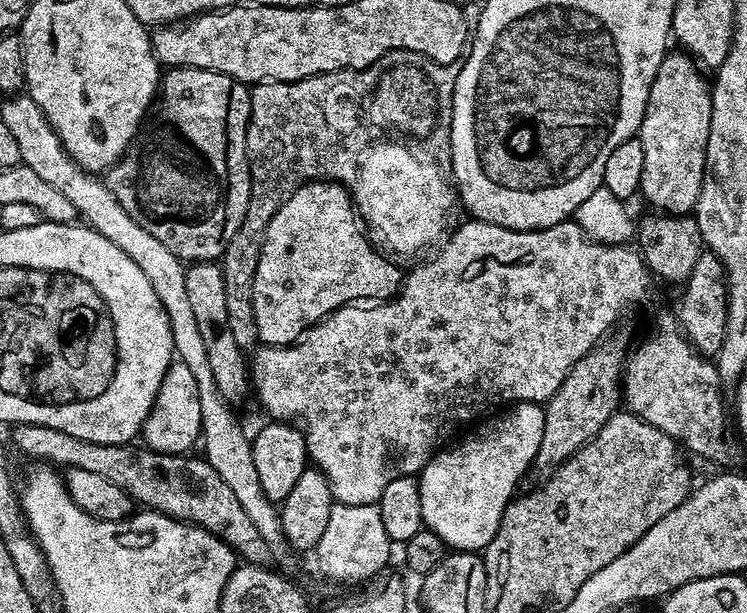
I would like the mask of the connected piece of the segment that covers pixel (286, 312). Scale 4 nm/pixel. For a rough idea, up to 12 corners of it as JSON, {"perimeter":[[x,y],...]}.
{"perimeter":[[310,180],[270,219],[257,341],[292,344],[402,271],[343,185]]}

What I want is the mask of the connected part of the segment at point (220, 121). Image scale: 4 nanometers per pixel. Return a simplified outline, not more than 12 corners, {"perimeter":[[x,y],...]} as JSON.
{"perimeter":[[168,68],[106,173],[142,230],[219,261],[251,198],[249,85]]}

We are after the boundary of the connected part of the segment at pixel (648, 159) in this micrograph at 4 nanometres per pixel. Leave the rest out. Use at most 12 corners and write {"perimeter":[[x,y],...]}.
{"perimeter":[[672,50],[640,123],[639,195],[691,213],[704,185],[712,89]]}

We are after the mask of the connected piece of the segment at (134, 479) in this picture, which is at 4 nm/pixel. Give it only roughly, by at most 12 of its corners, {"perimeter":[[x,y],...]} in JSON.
{"perimeter":[[18,424],[36,462],[90,470],[137,505],[273,563],[238,497],[199,455],[99,444]]}

